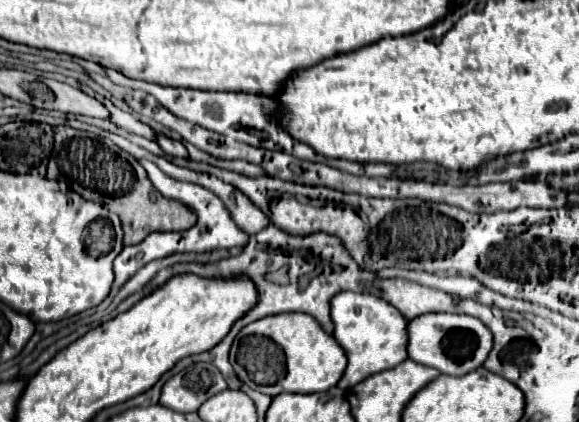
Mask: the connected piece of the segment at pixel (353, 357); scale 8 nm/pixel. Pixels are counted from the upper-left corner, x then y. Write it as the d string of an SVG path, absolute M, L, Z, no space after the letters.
M338 292L330 300L330 316L334 322L334 338L344 348L348 366L338 382L338 388L348 390L364 378L394 368L402 360L406 360L406 324L408 320L392 308L386 300L372 294L356 294L356 292Z

